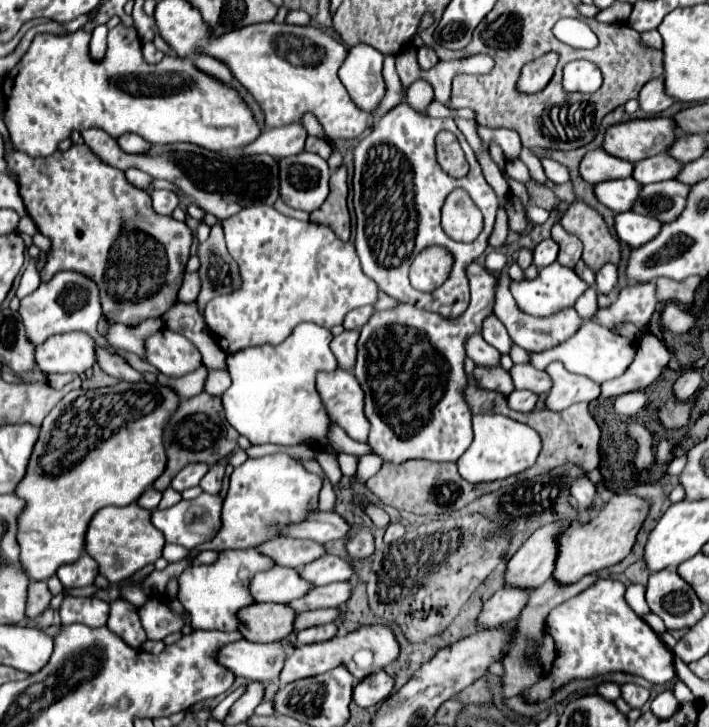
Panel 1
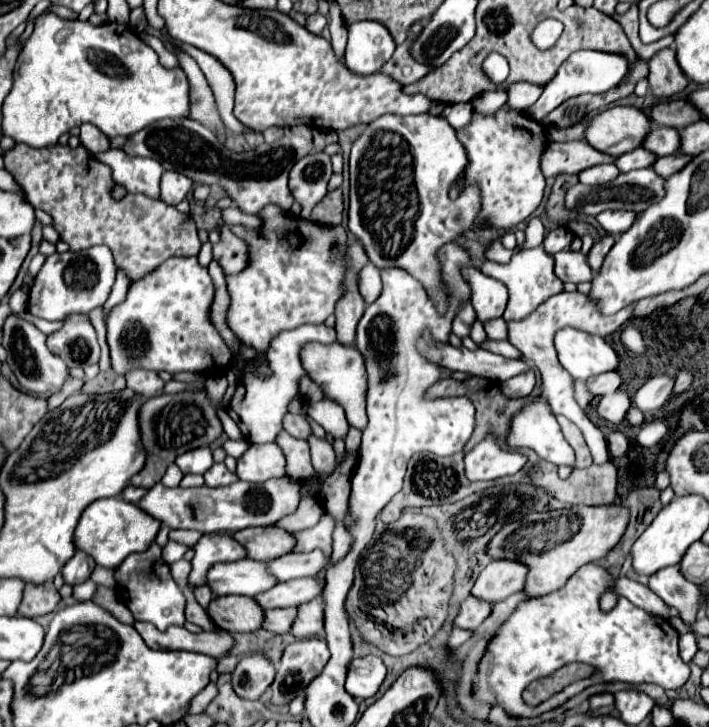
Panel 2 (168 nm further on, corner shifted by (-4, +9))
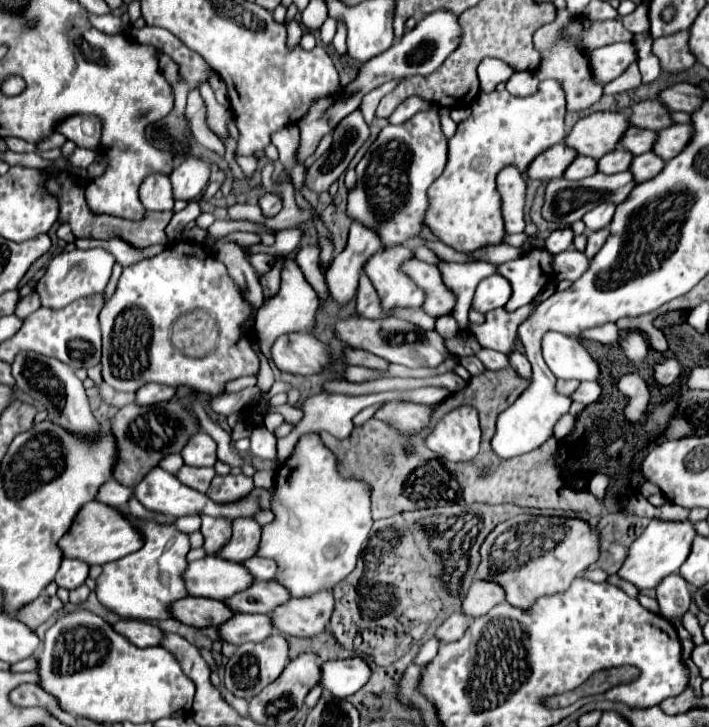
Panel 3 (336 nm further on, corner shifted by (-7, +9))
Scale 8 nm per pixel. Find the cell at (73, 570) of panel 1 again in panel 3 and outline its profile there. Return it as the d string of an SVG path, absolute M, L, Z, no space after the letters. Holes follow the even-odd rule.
M63 560L61 568L55 576L55 582L61 588L73 590L73 588L77 588L85 582L87 574L89 574L89 566L85 562L81 562L81 560Z

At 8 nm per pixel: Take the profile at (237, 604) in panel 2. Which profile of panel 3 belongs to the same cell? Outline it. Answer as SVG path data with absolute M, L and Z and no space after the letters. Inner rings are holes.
M191 596L175 600L169 606L169 612L171 618L195 628L219 626L221 622L227 622L233 616L233 612L225 606L225 602L211 598L191 598Z

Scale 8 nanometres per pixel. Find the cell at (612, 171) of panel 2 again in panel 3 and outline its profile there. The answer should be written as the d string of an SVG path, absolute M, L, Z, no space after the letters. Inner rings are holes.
M575 156L575 160L567 166L563 172L563 178L567 180L581 180L585 176L591 176L597 172L597 162L587 158L587 156Z

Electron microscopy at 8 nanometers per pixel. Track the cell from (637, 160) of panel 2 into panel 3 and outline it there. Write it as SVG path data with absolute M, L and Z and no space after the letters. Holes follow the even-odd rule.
M615 148L611 152L607 152L607 156L601 156L599 162L597 162L597 172L603 172L603 174L617 174L617 172L623 172L623 170L629 170L629 164L631 164L631 154L623 148Z

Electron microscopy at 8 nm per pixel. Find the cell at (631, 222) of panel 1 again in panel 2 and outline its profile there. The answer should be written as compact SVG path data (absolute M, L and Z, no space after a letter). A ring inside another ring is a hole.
M606 210L606 212L600 212L596 216L598 224L612 236L618 236L618 234L624 234L636 220L636 214L634 212L628 212L628 210Z

